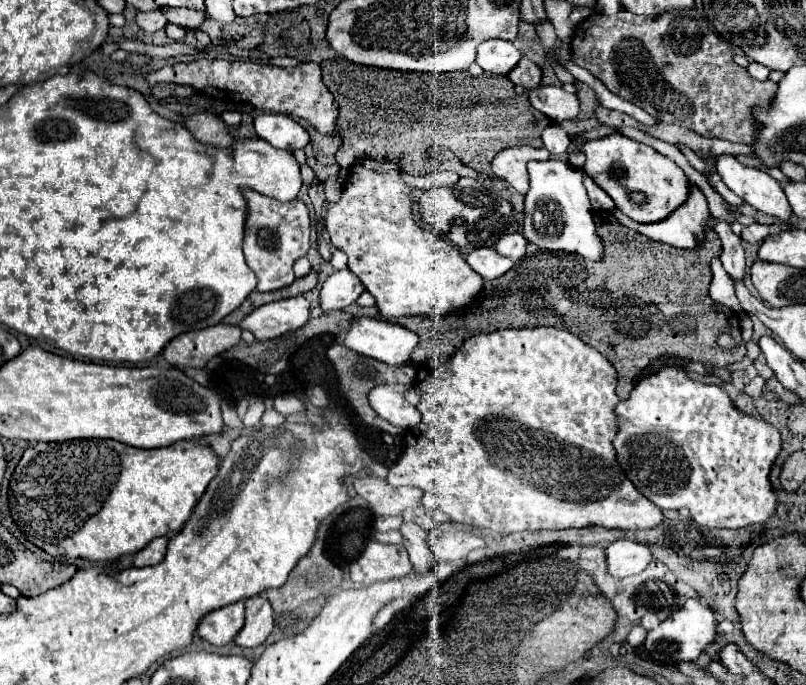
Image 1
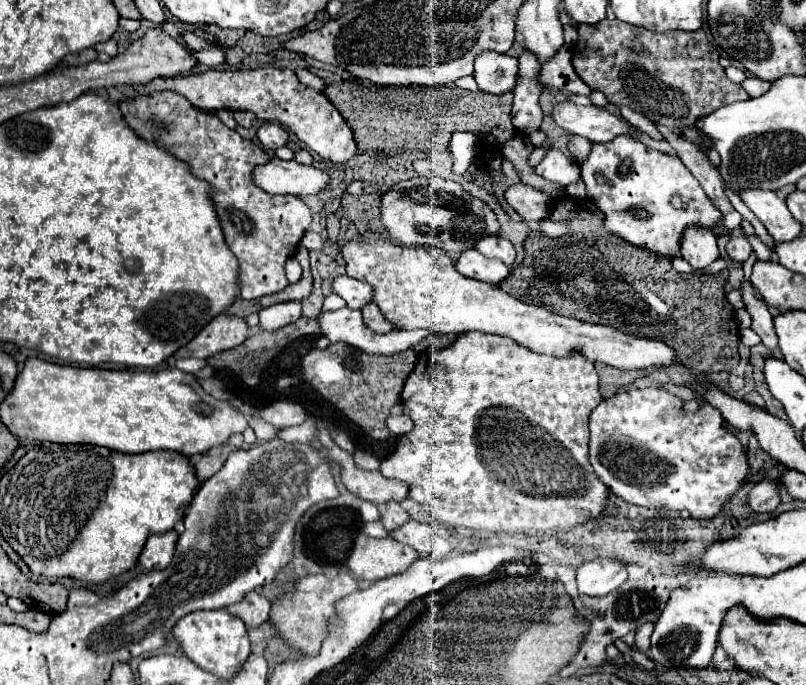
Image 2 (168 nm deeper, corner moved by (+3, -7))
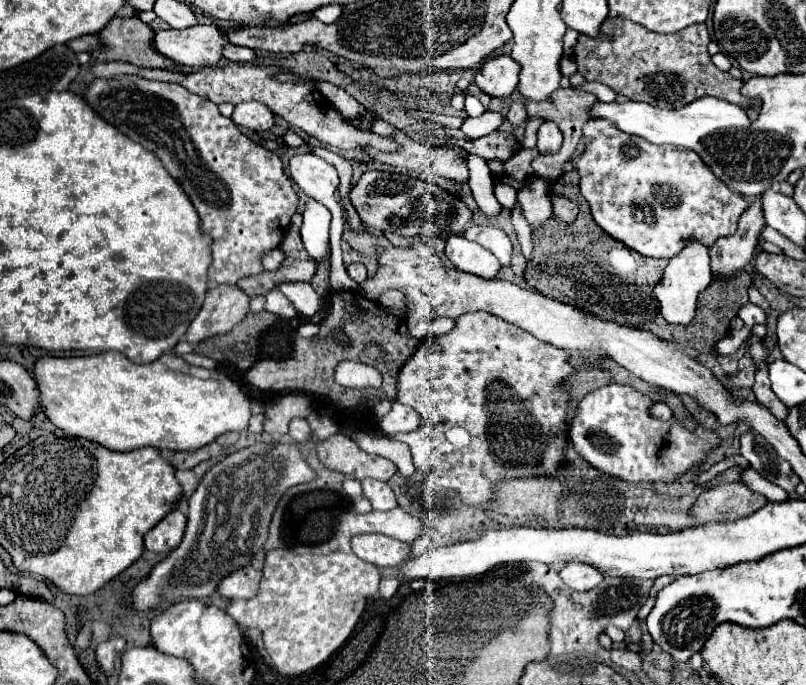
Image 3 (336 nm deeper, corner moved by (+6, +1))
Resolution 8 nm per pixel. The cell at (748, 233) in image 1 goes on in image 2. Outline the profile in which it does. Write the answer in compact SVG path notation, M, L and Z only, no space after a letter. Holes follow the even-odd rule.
M731 235L725 251L727 251L727 257L731 257L733 261L743 263L743 261L747 261L747 257L751 255L751 245L749 245L749 241L745 239L745 235Z

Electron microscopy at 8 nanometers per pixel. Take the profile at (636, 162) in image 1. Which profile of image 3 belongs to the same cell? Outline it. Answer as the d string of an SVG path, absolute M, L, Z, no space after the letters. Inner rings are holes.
M590 119L584 125L584 143L586 149L576 163L582 197L588 201L594 221L610 237L640 255L672 259L692 241L712 247L718 237L736 233L738 219L750 205L744 195L726 187L694 151L672 145L654 145L638 135L616 129L606 119Z

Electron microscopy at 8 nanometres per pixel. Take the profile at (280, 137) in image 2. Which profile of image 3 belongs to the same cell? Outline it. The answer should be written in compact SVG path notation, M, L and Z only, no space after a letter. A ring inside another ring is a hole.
M246 101L246 103L238 103L234 107L234 113L230 117L236 125L252 129L252 131L266 131L274 125L274 115L272 111L258 101Z

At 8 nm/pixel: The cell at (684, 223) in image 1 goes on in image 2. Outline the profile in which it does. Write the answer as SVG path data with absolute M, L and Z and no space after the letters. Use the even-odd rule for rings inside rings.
M689 225L683 231L679 251L681 251L681 257L697 269L703 269L715 259L719 259L715 235L711 233L711 229L705 229L699 225Z

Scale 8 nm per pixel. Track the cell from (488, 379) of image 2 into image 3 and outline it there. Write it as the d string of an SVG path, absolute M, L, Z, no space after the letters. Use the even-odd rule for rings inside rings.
M474 311L474 313L466 313L460 315L456 319L456 327L440 337L428 337L420 343L420 347L416 349L416 353L404 363L404 367L400 369L398 375L398 401L404 405L410 405L412 409L416 409L420 413L420 427L412 433L400 433L394 435L394 439L408 443L410 451L412 451L412 459L416 469L420 469L422 473L434 473L436 475L436 485L440 487L448 487L452 491L456 491L464 503L468 505L476 505L476 503L488 503L496 497L496 485L502 479L516 479L516 477L538 477L538 475L554 475L560 477L562 475L562 463L564 463L564 447L566 441L562 437L562 427L564 427L564 417L568 411L568 399L570 395L566 391L560 389L562 379L572 373L572 365L568 363L568 355L562 349L556 349L554 345L542 343L536 337L532 337L528 331L496 317L490 315L486 311Z

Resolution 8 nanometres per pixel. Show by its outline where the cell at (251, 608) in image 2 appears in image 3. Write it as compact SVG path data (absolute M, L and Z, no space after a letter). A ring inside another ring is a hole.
M246 565L246 567L242 567L238 571L232 571L230 575L226 575L220 581L218 591L222 595L226 595L228 599L250 599L258 591L260 575L262 575L262 571L258 571L252 565Z

